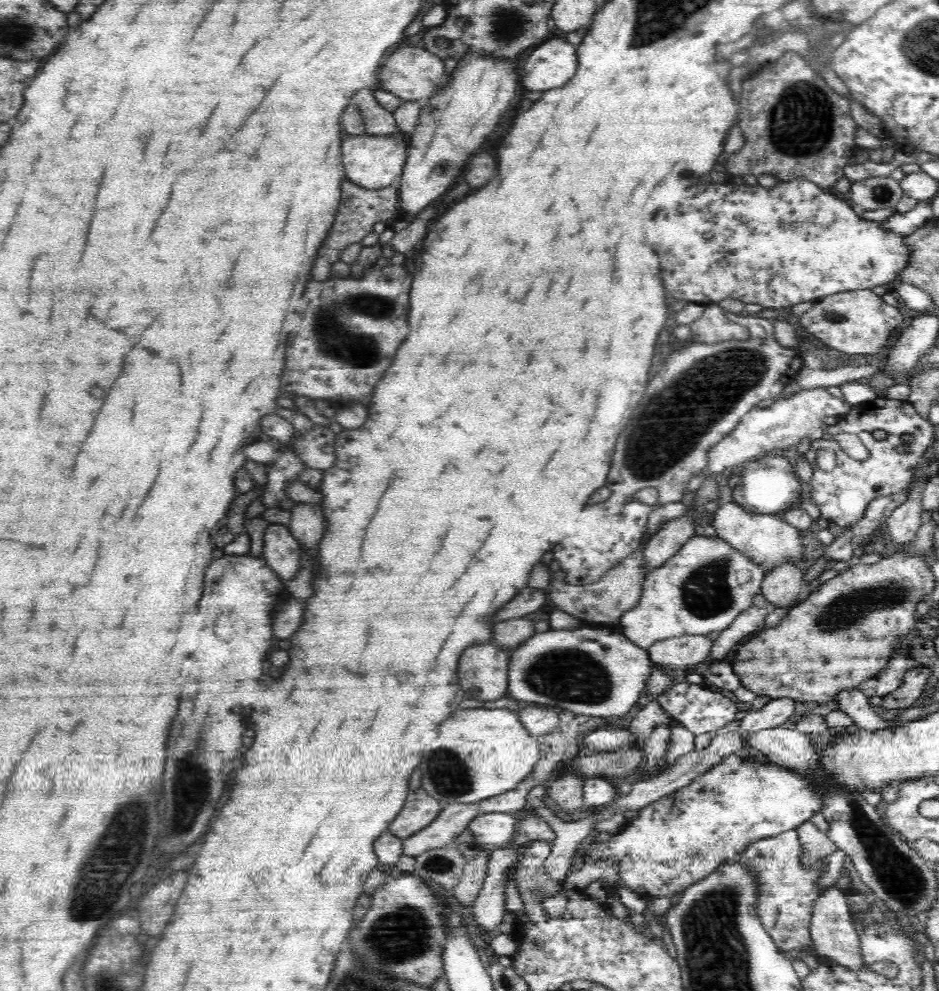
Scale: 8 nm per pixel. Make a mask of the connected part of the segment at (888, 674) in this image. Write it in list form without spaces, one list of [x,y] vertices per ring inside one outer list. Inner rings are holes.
[[[896,650],[889,656],[889,661],[881,671],[860,683],[860,691],[868,698],[872,696],[884,698],[899,689],[911,669],[923,666],[914,660],[914,657],[908,658],[908,656],[910,654],[902,654],[900,650]]]

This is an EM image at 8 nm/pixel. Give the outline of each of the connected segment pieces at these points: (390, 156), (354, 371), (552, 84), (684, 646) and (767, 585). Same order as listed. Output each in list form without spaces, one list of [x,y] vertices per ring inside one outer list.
[[[400,132],[393,135],[347,136],[342,143],[341,153],[344,176],[355,185],[376,189],[398,182],[408,156],[408,142]]]
[[[402,265],[365,267],[366,272],[360,280],[337,278],[332,280],[312,280],[302,294],[306,300],[304,308],[290,316],[288,320],[288,338],[286,338],[286,368],[282,374],[282,388],[294,392],[297,396],[310,399],[368,402],[372,398],[372,386],[380,380],[382,370],[392,364],[392,354],[396,354],[396,346],[408,336],[408,290],[412,284],[412,276]]]
[[[565,38],[540,42],[522,61],[522,84],[534,92],[565,86],[579,68],[576,50],[577,46]]]
[[[686,634],[654,642],[647,653],[650,660],[663,668],[686,669],[707,660],[713,641],[705,635]]]
[[[793,563],[782,564],[767,572],[761,584],[761,594],[772,605],[792,608],[805,585],[800,568]]]

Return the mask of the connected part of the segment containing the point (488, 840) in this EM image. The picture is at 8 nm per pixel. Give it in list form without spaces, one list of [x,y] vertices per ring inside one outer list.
[[[490,812],[480,814],[470,821],[467,827],[472,832],[474,847],[501,847],[509,843],[518,828],[517,815],[507,812]]]

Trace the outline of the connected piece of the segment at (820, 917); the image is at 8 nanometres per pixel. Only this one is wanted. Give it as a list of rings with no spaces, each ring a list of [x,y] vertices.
[[[834,885],[828,887],[827,892],[815,902],[811,926],[812,942],[817,956],[831,958],[838,966],[848,970],[860,970],[866,963],[860,953],[860,939],[854,929],[854,920],[846,903],[845,893],[845,889]]]

